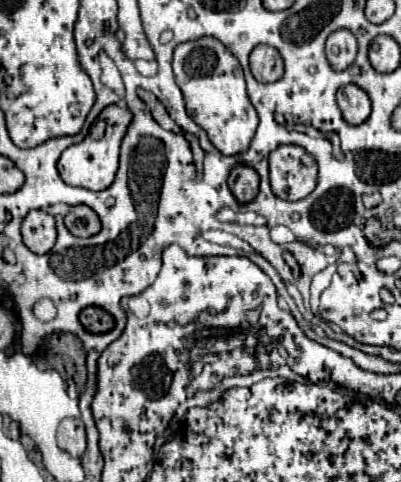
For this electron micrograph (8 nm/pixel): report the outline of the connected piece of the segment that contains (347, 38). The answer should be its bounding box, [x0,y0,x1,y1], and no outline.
[326,29,358,71]

